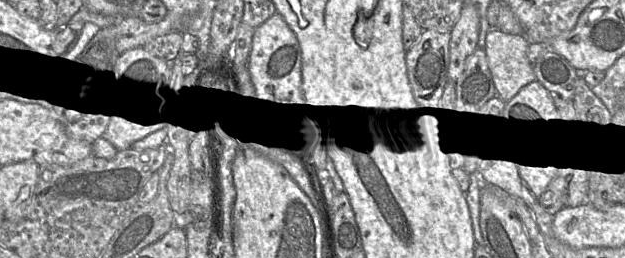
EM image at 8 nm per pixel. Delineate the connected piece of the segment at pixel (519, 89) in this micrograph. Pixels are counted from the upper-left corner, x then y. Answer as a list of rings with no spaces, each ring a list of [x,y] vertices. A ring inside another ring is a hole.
[[[490,29],[485,41],[485,52],[493,81],[499,92],[501,101],[505,103],[518,102],[531,83],[537,81],[533,65],[528,58],[530,43],[524,36],[505,33],[499,29]]]

